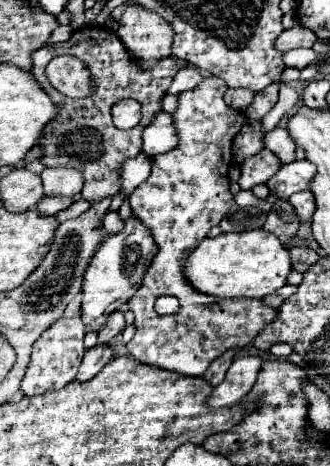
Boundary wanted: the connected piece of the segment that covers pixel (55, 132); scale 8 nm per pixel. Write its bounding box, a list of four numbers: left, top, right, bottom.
[31,24,181,204]

